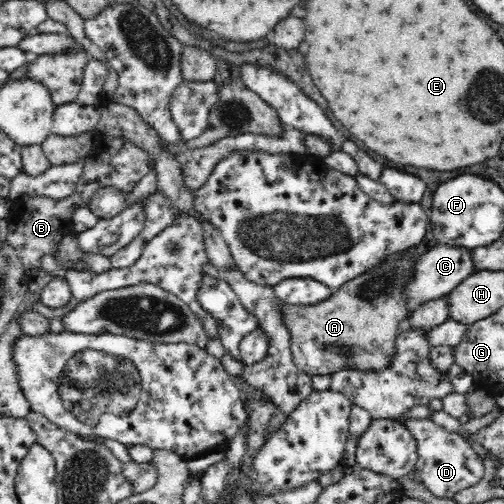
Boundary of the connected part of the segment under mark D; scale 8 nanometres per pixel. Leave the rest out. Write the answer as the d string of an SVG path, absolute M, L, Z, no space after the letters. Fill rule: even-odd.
M430 417L406 419L403 425L417 442L414 480L420 481L431 494L439 498L453 499L454 494L476 486L484 478L484 462L472 450L470 443L458 433L446 431L436 425Z

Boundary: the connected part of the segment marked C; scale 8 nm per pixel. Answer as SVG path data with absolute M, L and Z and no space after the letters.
M447 244L434 246L430 252L426 252L416 263L413 277L407 284L406 299L408 299L408 308L413 311L421 304L445 295L449 296L456 286L475 272L475 264L470 248L465 246L448 246Z

